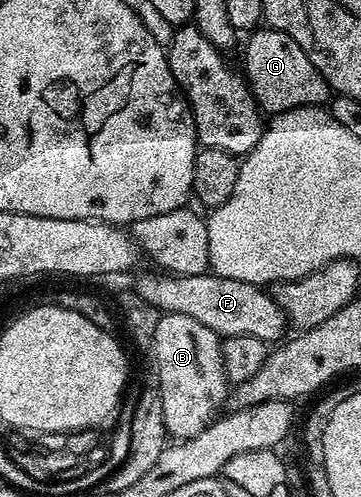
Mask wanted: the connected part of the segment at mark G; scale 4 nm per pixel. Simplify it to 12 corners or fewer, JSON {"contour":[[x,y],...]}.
{"contour":[[279,30],[246,42],[244,77],[267,115],[325,107],[330,85]]}

